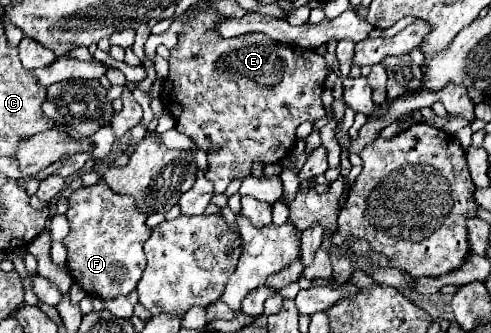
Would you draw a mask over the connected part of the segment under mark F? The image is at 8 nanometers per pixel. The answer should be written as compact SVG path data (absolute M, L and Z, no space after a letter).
M105 182L81 186L69 196L69 234L63 244L67 248L67 268L71 278L89 294L99 298L117 298L135 290L143 270L143 244L151 230L145 226L145 214L135 208L131 196L113 194Z

